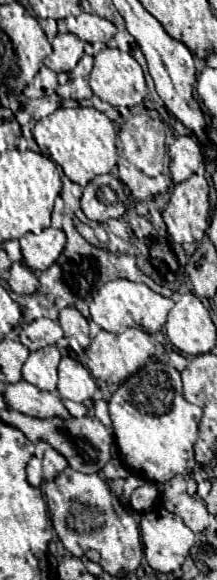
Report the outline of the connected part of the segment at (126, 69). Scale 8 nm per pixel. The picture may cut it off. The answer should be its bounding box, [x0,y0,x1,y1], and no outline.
[89,48,147,108]

